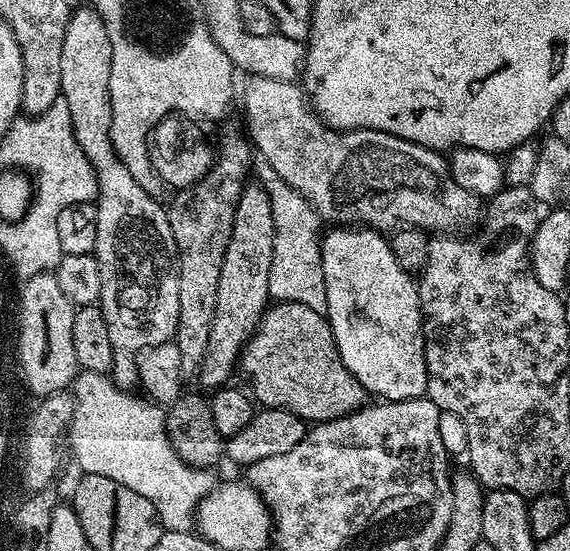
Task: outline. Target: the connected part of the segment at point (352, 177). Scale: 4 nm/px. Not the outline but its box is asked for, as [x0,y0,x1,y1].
[244,75,481,233]

